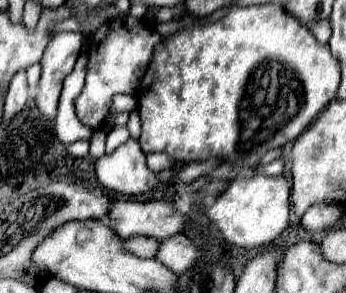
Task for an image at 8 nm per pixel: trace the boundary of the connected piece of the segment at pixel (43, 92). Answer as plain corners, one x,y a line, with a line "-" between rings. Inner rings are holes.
61,32
51,38
47,50
41,58
41,80
37,92
37,108
39,112
53,120
57,114
59,92
65,76
73,70
83,44
81,32

